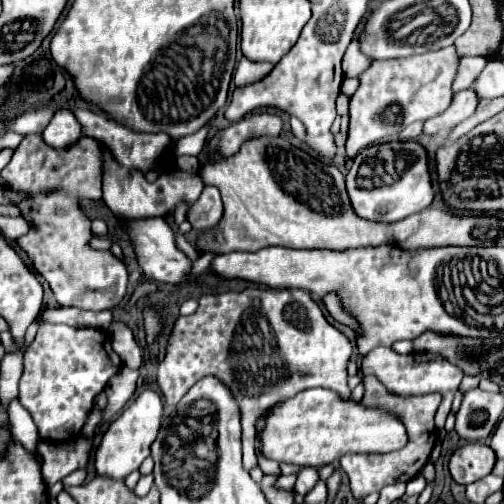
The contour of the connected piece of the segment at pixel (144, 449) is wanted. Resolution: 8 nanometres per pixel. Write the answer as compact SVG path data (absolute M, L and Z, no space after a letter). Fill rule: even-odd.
M141 390L127 410L123 410L113 422L109 422L97 450L95 450L95 472L99 476L123 480L133 470L141 466L141 462L151 454L151 444L155 442L163 420L163 402L159 392L155 390Z

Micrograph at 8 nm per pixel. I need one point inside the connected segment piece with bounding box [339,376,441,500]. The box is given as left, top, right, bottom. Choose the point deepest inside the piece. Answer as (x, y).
(367, 473)

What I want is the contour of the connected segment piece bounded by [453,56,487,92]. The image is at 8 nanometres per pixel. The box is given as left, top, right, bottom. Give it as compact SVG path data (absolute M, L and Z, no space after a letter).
M483 56L461 58L461 64L457 68L457 76L453 78L453 92L457 92L457 88L469 88L485 64L487 64L487 60Z

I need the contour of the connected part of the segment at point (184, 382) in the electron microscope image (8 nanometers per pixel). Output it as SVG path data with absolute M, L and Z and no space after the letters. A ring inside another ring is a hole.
M245 288L241 292L227 292L227 294L207 294L207 296L201 296L199 298L199 308L195 314L191 316L179 316L171 328L171 334L169 334L169 342L167 342L167 350L165 350L165 358L163 362L159 362L159 374L157 374L157 384L165 396L165 402L169 406L175 406L179 404L179 400L185 396L185 392L195 384L199 382L201 378L205 376L217 376L231 392L233 392L233 398L237 400L239 408L241 408L241 428L247 430L247 428L253 428L253 422L267 410L271 408L273 404L277 404L279 400L285 400L285 398L291 398L295 396L297 392L301 390L307 390L307 388L315 388L315 386L321 386L321 388L329 388L329 390L335 390L343 400L349 400L351 396L351 390L347 386L347 362L351 358L351 352L353 352L353 344L349 342L349 338L345 334L341 334L337 328L333 328L319 304L305 292L305 290L271 290L271 288Z

